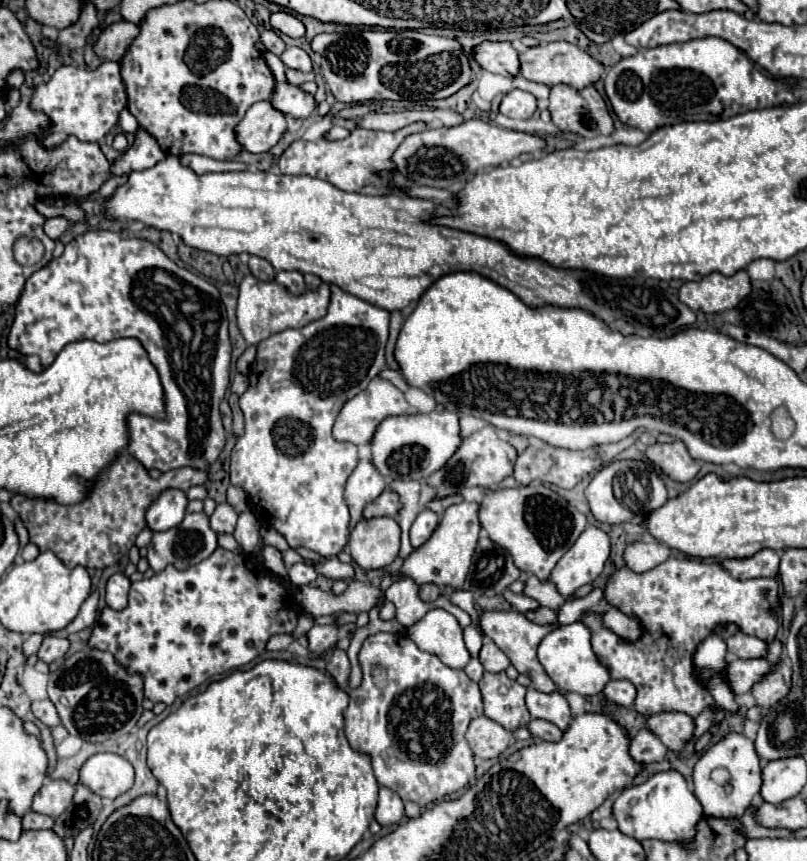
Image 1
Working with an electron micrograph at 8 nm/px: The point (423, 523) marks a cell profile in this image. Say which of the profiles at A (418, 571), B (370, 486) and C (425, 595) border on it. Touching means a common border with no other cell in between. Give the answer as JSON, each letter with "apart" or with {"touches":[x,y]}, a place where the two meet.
{"A":{"touches":[430,535]},"B":"apart","C":"apart"}

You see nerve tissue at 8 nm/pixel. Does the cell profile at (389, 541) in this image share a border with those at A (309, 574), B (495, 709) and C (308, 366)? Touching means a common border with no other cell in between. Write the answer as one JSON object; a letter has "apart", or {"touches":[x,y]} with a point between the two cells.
{"A":"apart","B":"apart","C":{"touches":[349,538]}}

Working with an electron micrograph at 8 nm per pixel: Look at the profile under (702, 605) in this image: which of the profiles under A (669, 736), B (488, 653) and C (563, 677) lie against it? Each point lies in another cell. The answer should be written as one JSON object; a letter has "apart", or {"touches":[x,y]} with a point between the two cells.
{"A":{"touches":[674,710]},"B":"apart","C":{"touches":[594,649]}}

